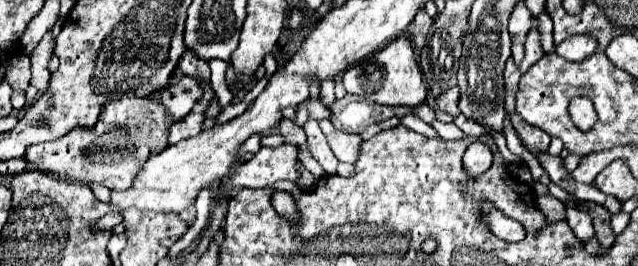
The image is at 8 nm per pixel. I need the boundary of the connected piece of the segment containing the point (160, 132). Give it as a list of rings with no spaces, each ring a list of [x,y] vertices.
[[[150,97],[110,101],[102,107],[98,123],[110,123],[110,129],[72,129],[68,135],[56,141],[28,147],[26,161],[32,169],[50,173],[54,177],[66,177],[68,181],[78,181],[84,185],[98,183],[108,189],[124,191],[130,189],[134,175],[138,175],[138,169],[142,169],[146,159],[150,159],[154,153],[162,153],[162,149],[168,147],[168,133],[172,127],[166,109],[162,109],[158,101],[150,101]]]

